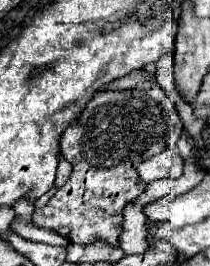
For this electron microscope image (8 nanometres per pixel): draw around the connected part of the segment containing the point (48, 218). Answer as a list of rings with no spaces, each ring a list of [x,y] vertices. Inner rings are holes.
[[[159,84],[149,90],[135,88],[99,92],[85,108],[85,114],[65,130],[61,138],[61,154],[73,164],[73,172],[49,204],[35,210],[33,222],[75,244],[93,242],[95,238],[105,238],[105,242],[117,244],[123,208],[129,202],[135,202],[147,188],[147,182],[137,174],[137,166],[167,146],[175,146],[181,130],[183,122],[171,98]]]

